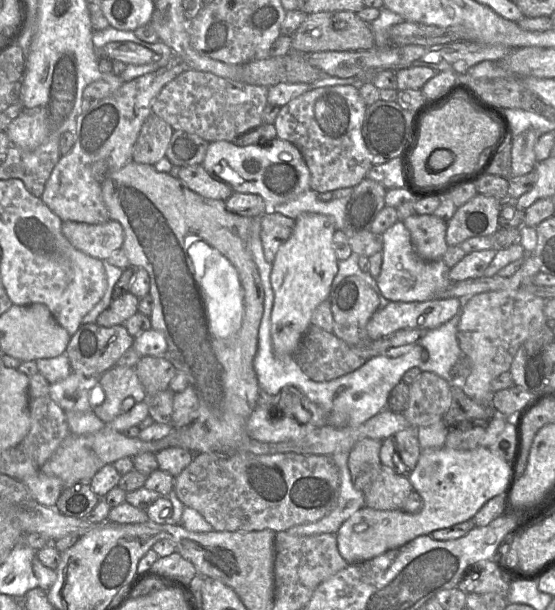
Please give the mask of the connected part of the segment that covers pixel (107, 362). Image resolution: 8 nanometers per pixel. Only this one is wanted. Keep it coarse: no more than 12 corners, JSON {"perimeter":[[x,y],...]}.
{"perimeter":[[82,324],[65,353],[73,372],[100,377],[134,337],[124,325]]}

